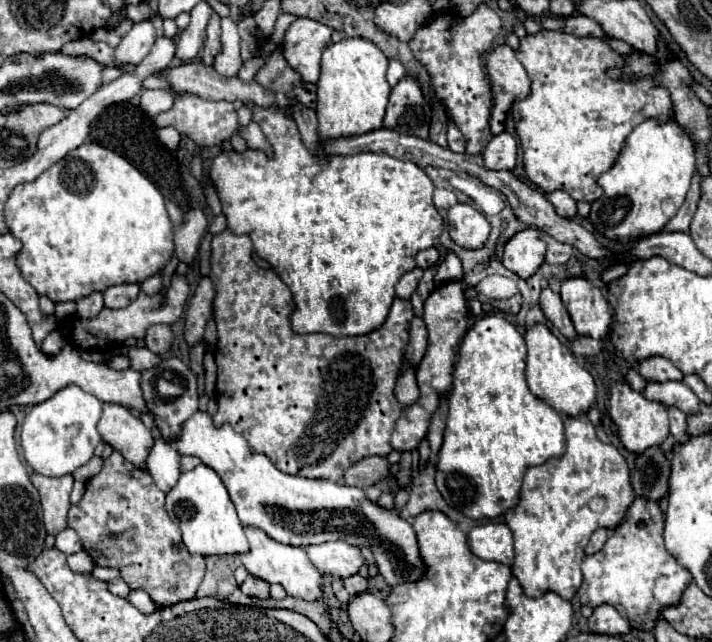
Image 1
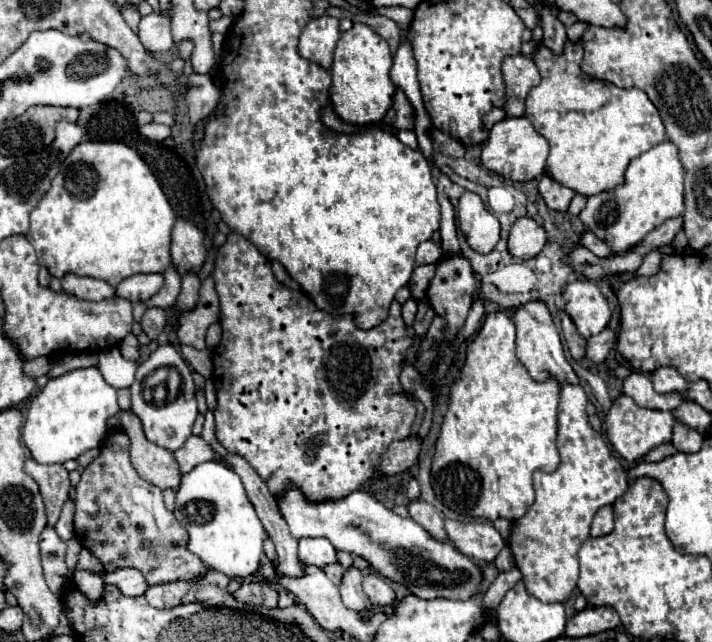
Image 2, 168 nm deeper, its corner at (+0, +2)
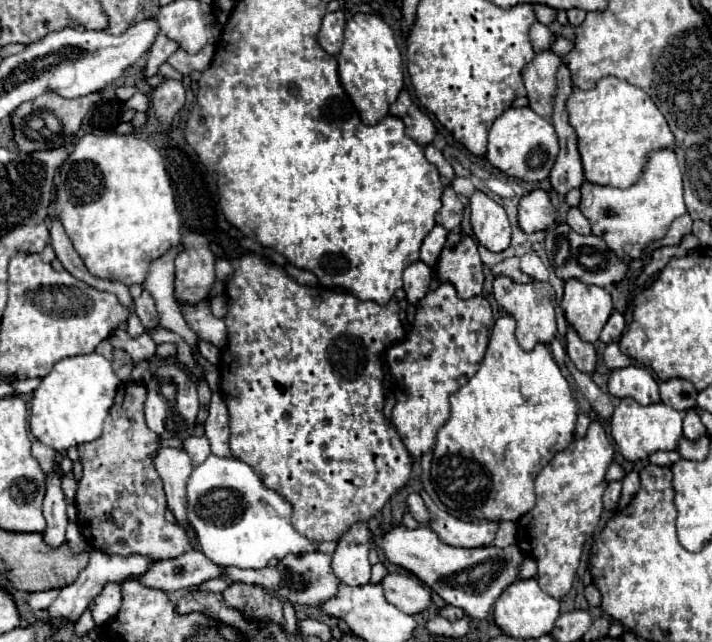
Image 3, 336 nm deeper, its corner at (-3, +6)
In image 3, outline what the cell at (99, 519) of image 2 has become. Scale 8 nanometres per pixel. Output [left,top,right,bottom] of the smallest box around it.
[77,381,197,561]

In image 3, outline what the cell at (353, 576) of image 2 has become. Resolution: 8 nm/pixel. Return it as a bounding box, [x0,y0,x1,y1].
[333,521,371,587]

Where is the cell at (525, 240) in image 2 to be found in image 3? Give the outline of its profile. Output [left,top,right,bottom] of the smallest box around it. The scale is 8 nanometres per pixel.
[519,189,555,231]

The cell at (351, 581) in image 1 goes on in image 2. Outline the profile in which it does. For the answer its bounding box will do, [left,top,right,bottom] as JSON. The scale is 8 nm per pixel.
[364,573,394,605]

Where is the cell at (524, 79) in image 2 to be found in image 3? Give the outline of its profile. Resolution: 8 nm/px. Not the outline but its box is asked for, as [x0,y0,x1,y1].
[523,51,561,119]

